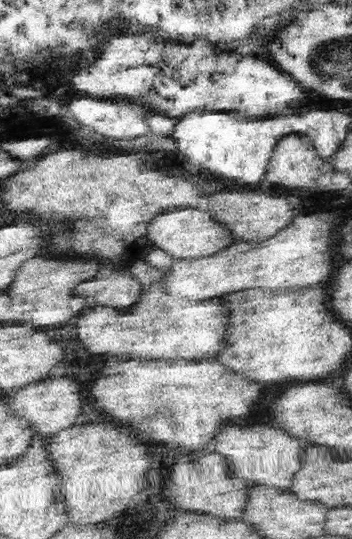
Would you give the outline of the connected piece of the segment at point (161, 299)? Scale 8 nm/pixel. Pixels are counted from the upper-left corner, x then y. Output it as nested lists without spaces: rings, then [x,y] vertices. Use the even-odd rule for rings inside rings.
[[[138,259],[130,265],[130,273],[140,281],[142,293],[128,313],[112,307],[86,309],[76,321],[76,337],[84,343],[84,349],[92,355],[120,355],[124,359],[200,359],[218,351],[224,333],[226,313],[218,305],[218,299],[210,301],[186,301],[168,297],[162,293],[162,271]]]

